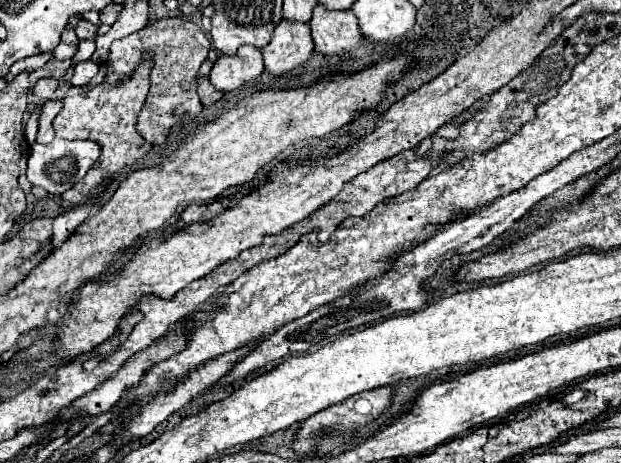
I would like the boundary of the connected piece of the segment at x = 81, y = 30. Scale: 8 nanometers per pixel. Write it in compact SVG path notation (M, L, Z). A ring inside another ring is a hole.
M80 18L80 22L76 24L76 34L78 34L78 38L80 40L88 40L88 38L92 38L92 36L96 36L96 26L92 24L92 22L88 22L88 20L84 20L84 18Z

